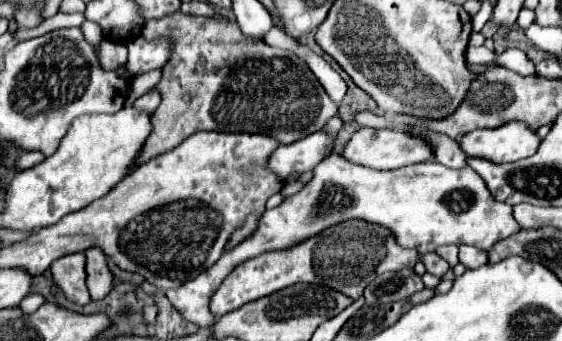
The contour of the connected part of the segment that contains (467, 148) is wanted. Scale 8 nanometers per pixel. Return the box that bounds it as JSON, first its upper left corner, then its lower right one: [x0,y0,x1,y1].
[460,122,540,164]

